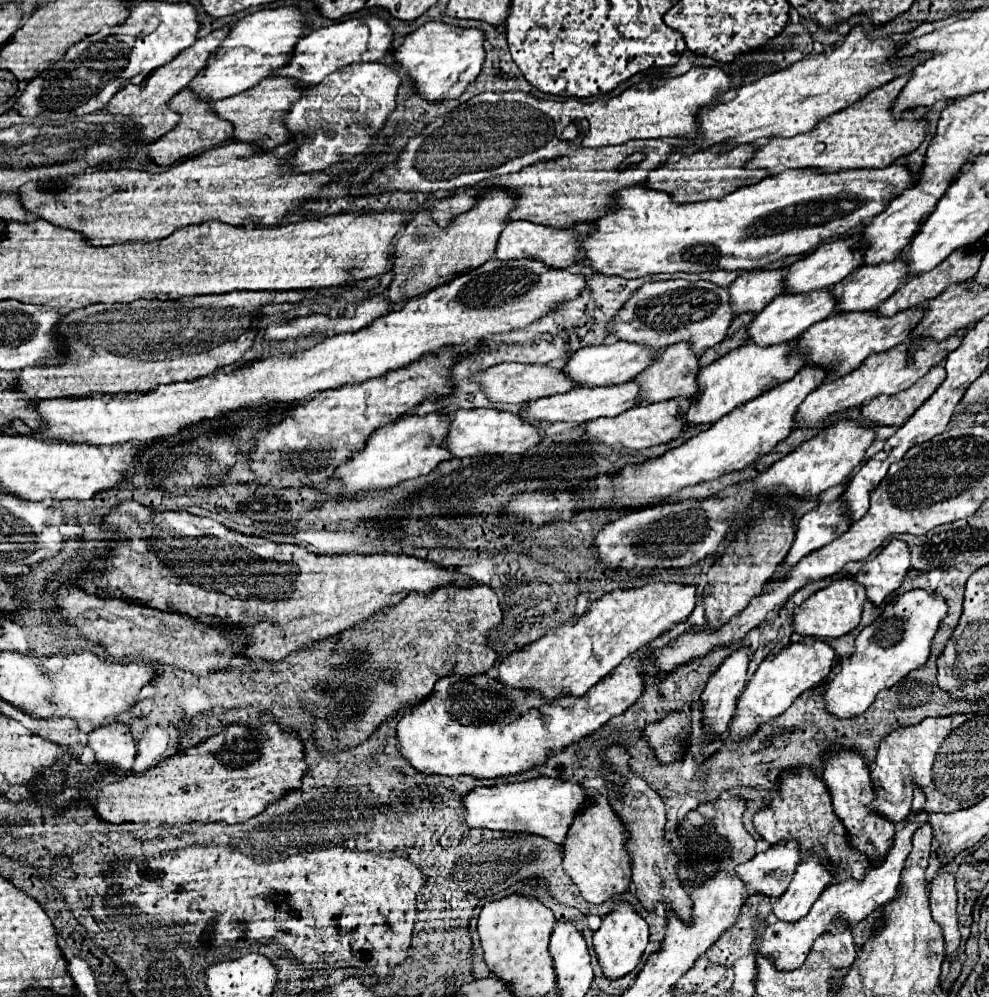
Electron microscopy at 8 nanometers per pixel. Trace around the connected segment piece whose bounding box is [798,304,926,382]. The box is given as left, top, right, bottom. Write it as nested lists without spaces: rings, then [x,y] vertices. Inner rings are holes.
[[[926,304],[906,308],[894,316],[882,316],[876,310],[838,312],[838,314],[832,314],[818,324],[812,324],[802,334],[798,344],[800,344],[800,348],[804,348],[808,352],[808,358],[812,358],[814,366],[822,366],[828,370],[826,382],[832,382],[832,380],[856,370],[870,354],[878,354],[878,352],[890,350],[890,348],[906,342],[910,338],[912,330],[924,318],[924,310],[926,310]]]

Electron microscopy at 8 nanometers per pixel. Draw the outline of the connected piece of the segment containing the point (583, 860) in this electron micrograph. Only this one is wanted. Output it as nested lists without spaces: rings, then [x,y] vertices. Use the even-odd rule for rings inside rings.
[[[594,796],[594,800],[582,810],[582,814],[574,818],[564,842],[564,870],[574,880],[586,902],[602,904],[612,896],[630,890],[632,870],[630,854],[624,850],[626,838],[626,826],[614,814],[608,798],[604,796]]]

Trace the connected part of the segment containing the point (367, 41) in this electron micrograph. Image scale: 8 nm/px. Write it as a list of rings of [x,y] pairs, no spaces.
[[[378,16],[370,18],[348,18],[342,22],[334,22],[332,26],[312,30],[308,36],[300,38],[294,48],[294,58],[290,64],[278,68],[274,76],[288,76],[294,80],[294,86],[308,88],[318,84],[330,72],[344,68],[354,62],[378,62],[384,58],[392,44],[392,28]]]

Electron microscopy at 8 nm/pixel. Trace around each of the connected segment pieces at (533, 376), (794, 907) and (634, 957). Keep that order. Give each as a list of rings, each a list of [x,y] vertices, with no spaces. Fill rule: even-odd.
[[[498,364],[486,372],[474,376],[476,382],[482,384],[486,396],[492,402],[510,402],[510,404],[524,404],[552,394],[564,394],[578,388],[578,382],[566,376],[564,368],[540,366],[540,364]]]
[[[808,856],[798,866],[788,890],[780,896],[778,904],[772,908],[772,914],[784,922],[798,922],[810,912],[820,892],[832,884],[830,876],[832,874],[828,872],[828,866],[824,866],[818,858]]]
[[[616,904],[616,910],[602,918],[600,928],[594,932],[594,950],[602,972],[608,980],[618,980],[630,974],[640,962],[648,944],[648,924],[638,916],[638,912],[630,904]]]

